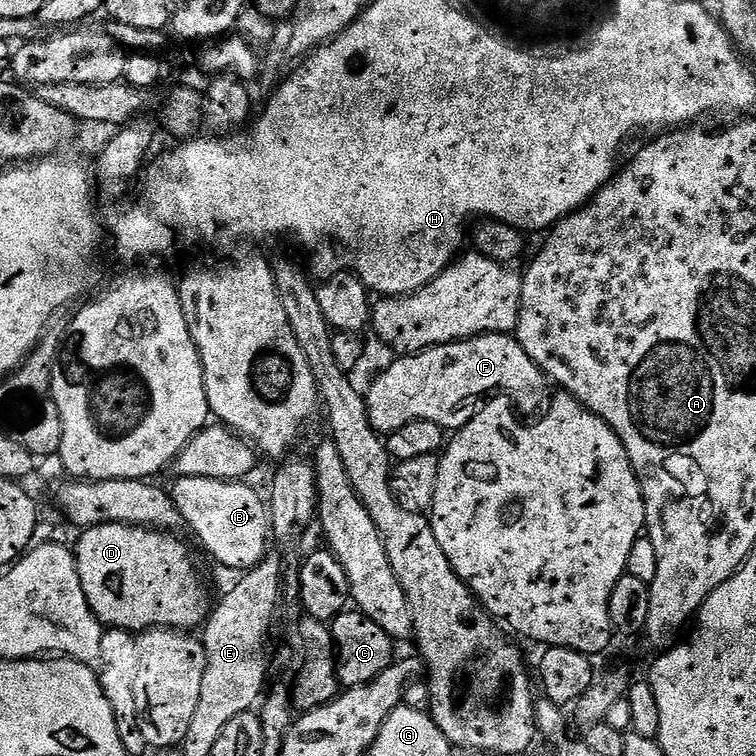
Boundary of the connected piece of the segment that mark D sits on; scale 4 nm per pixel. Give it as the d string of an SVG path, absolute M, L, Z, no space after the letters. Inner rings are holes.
M99 524L93 528L83 529L79 533L80 541L74 544L74 555L78 566L78 578L82 582L82 594L86 596L86 602L90 610L96 615L101 624L110 628L121 628L133 634L146 632L154 628L174 628L177 630L196 630L207 621L210 615L210 600L208 604L208 588L196 569L196 560L192 552L182 541L168 530L153 530L150 528L135 528L129 524Z

